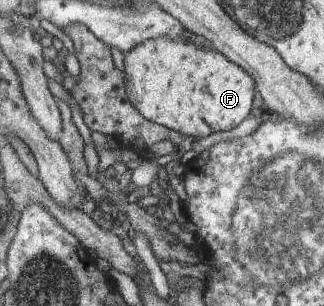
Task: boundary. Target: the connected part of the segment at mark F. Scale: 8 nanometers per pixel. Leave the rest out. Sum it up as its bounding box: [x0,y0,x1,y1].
[124,38,255,136]

